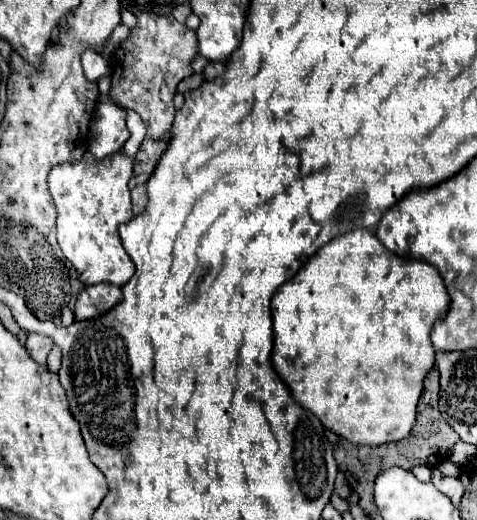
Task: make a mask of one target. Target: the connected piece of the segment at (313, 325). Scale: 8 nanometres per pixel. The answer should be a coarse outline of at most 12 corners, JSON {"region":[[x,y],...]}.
{"region":[[373,231],[271,299],[271,361],[335,435],[409,435],[441,273]]}

